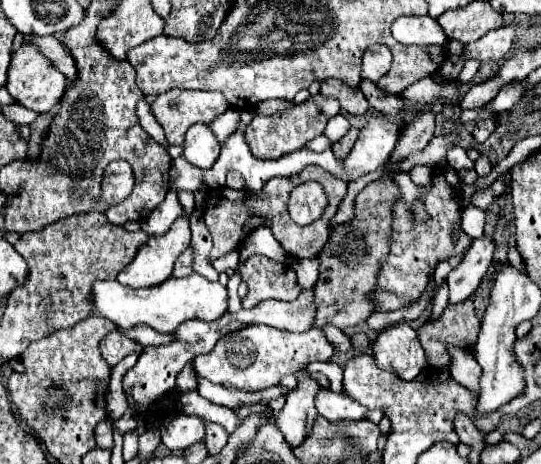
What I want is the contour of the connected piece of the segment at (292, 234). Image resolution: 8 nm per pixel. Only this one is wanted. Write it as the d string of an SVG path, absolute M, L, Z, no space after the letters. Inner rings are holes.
M308 165L306 169L302 169L296 175L288 175L288 177L272 177L260 193L250 193L250 191L234 191L230 187L218 187L212 189L206 197L208 205L204 211L204 221L206 227L214 239L214 247L210 251L210 259L218 259L222 255L226 255L228 251L234 251L240 247L240 243L256 229L256 227L268 227L274 233L274 239L282 245L282 249L286 253L290 253L296 259L314 259L318 257L320 249L324 247L324 243L328 241L328 221L334 217L340 201L346 195L346 183L336 179L336 177L324 177L324 169L320 169L318 165ZM306 181L318 181L322 185L322 189L326 191L328 197L328 205L324 215L314 221L312 225L300 227L296 225L290 215L286 213L286 203L288 203L288 195L290 191Z

